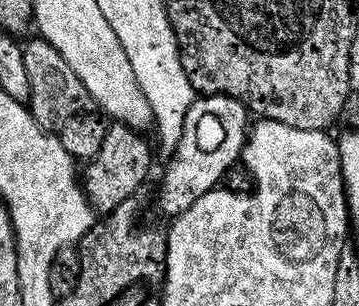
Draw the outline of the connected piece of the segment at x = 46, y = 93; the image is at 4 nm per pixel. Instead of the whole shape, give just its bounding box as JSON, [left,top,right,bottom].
[21,35,94,131]

